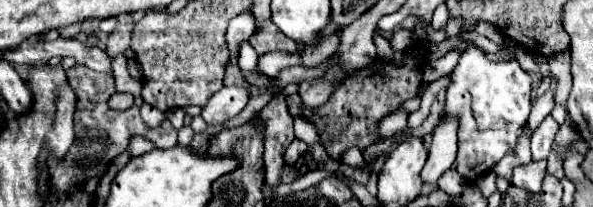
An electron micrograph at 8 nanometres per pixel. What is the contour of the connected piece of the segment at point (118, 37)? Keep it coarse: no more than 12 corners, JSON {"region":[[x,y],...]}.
{"region":[[133,23],[117,27],[107,39],[111,57],[129,49]]}

